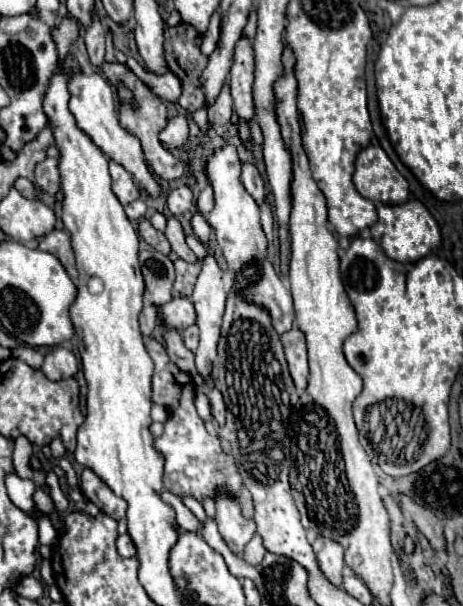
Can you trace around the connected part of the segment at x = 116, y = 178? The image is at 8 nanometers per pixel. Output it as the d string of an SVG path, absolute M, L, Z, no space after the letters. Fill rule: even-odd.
M109 161L109 173L111 173L111 187L115 197L119 199L121 205L129 205L131 201L141 197L141 189L133 183L131 173L127 173L119 163Z

